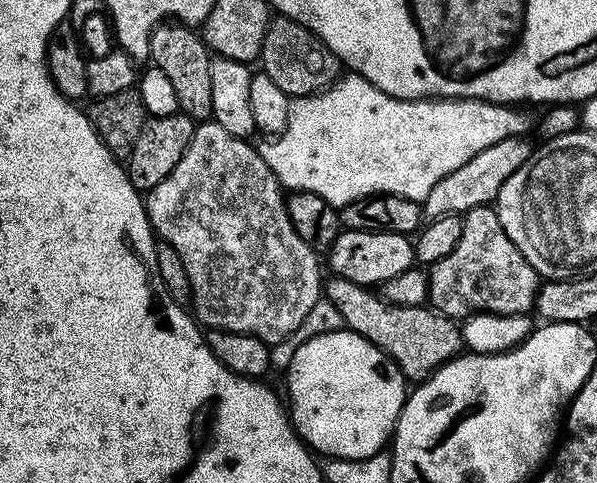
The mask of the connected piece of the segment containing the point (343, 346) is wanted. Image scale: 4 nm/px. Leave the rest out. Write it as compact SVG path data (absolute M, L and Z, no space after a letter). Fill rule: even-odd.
M339 328L318 334L295 348L290 358L290 371L286 374L286 390L290 393L288 413L292 425L307 447L327 459L356 461L381 451L390 433L395 433L402 405L406 402L408 380L383 350L352 330Z

